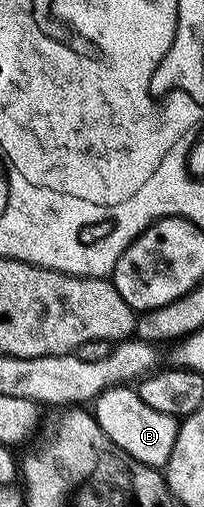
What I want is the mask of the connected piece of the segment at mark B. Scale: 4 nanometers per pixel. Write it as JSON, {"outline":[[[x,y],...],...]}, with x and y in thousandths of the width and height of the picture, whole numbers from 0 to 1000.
{"outline":[[[574,761],[495,777],[451,795],[451,817],[529,862],[608,886],[613,893],[637,893],[667,909],[794,925],[843,901],[877,828],[824,815],[765,815],[765,807],[706,799],[652,761]]]}

